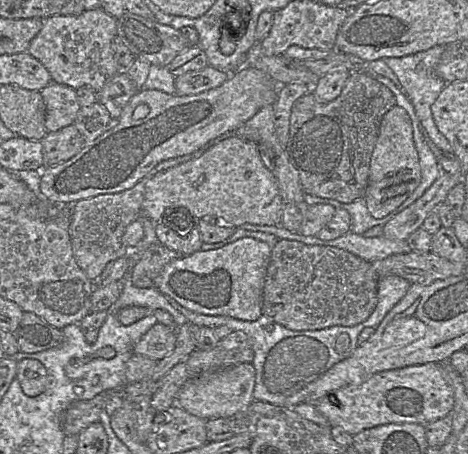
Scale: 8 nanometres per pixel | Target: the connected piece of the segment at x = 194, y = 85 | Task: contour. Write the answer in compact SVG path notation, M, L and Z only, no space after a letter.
M207 65L201 70L189 71L175 77L177 95L194 95L222 85L230 74Z

